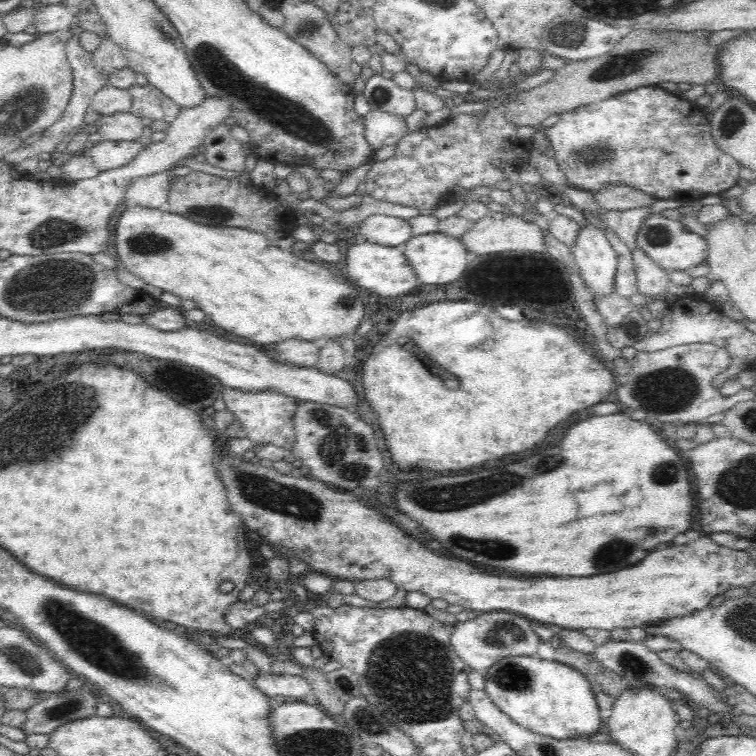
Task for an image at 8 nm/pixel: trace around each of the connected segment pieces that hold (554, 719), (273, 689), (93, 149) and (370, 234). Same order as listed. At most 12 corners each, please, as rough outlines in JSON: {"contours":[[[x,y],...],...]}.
{"contours":[[[504,658],[485,692],[554,740],[599,733],[588,680],[556,661]],[[259,673],[251,680],[266,697],[304,701],[301,675]],[[143,140],[88,145],[98,171],[131,162]],[[364,218],[360,236],[382,246],[404,246],[414,236],[407,220]]]}

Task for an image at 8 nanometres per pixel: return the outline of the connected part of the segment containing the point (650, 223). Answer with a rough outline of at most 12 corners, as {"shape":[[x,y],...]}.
{"shape":[[659,208],[636,234],[667,275],[694,271],[707,256],[705,238]]}

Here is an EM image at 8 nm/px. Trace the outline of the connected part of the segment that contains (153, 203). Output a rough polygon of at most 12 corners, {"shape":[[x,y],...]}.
{"shape":[[167,172],[128,186],[126,207],[166,209]]}

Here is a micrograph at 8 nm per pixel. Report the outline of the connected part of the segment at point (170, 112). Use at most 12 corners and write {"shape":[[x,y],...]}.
{"shape":[[150,83],[131,86],[129,111],[170,124],[183,109]]}

